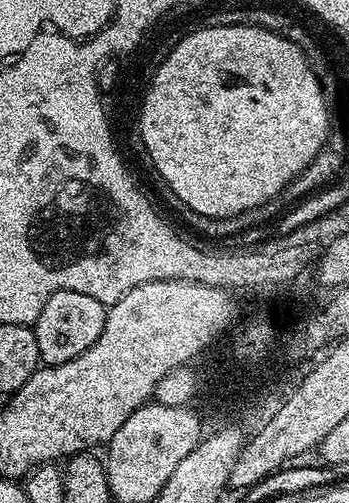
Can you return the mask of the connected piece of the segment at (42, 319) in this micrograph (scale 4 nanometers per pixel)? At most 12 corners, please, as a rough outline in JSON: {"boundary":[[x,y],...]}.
{"boundary":[[53,293],[32,326],[41,364],[100,339],[107,306]]}

